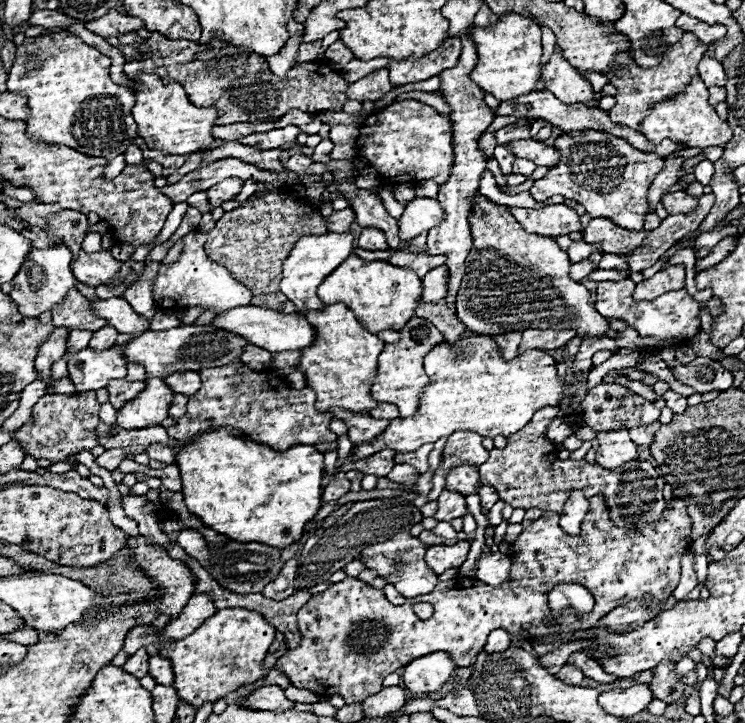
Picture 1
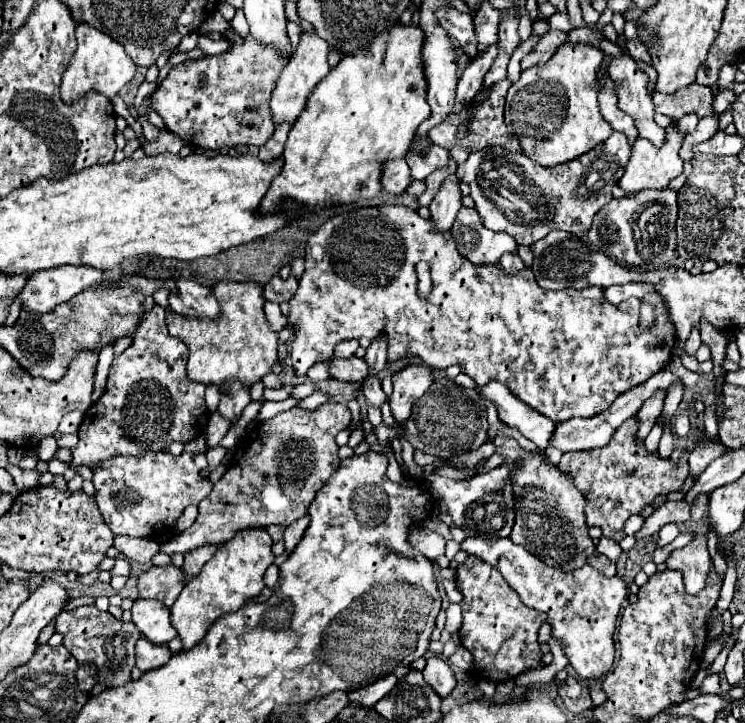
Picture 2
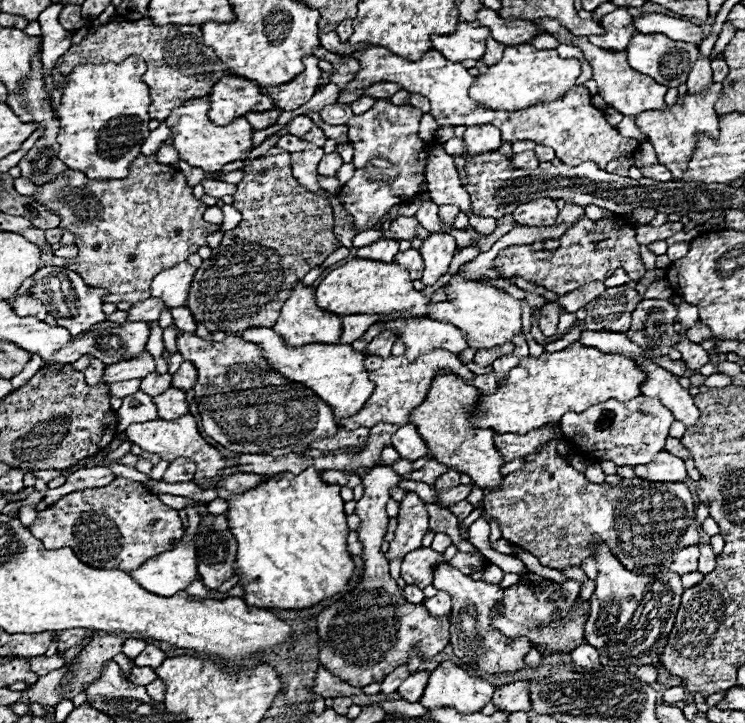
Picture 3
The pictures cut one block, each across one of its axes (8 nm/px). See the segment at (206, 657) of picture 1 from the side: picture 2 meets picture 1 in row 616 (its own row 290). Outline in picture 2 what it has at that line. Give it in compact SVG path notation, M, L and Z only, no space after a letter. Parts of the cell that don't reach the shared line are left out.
M218 282L210 288L210 292L216 296L218 304L220 304L220 316L218 320L208 320L208 318L194 318L194 316L184 316L184 314L176 314L176 312L166 312L166 326L170 336L178 336L190 350L190 358L188 358L188 376L194 382L200 382L204 386L208 386L210 382L214 384L222 384L228 378L238 378L240 382L244 382L246 386L252 386L254 382L258 382L264 374L268 374L272 370L272 366L278 360L278 334L274 334L270 330L270 324L266 322L266 314L264 314L264 296L262 296L264 286L256 284L256 282Z

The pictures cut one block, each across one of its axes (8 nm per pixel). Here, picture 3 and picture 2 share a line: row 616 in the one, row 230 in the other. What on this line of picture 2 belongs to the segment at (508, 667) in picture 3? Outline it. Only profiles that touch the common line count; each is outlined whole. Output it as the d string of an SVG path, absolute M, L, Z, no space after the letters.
M462 208L458 212L450 232L454 236L458 252L466 260L478 266L498 264L502 254L506 252L516 254L516 248L518 248L518 244L510 240L510 236L500 234L500 232L490 232L482 224L478 212L474 212L472 208Z

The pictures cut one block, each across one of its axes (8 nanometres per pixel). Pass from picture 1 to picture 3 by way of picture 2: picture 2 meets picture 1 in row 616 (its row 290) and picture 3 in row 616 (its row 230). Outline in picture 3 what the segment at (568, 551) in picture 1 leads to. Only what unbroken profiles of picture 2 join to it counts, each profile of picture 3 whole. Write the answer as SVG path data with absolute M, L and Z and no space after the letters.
M374 466L370 472L362 478L364 484L364 496L356 504L356 514L360 516L360 526L358 526L358 540L362 542L362 560L364 560L364 572L360 574L358 584L348 590L340 600L336 600L332 606L326 606L320 610L316 616L316 630L320 636L320 662L342 682L348 682L350 686L364 688L372 682L382 682L390 672L394 672L398 666L408 664L412 648L418 650L418 656L422 660L428 660L442 652L450 644L448 628L450 628L450 618L448 616L432 616L424 606L418 608L416 604L410 604L404 596L402 590L396 586L396 580L388 572L388 560L380 552L380 546L384 542L384 534L388 528L388 514L386 514L386 504L390 500L390 490L400 484L400 476L388 468L388 466Z

